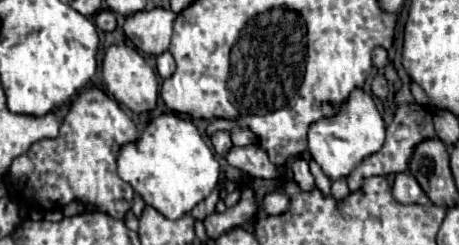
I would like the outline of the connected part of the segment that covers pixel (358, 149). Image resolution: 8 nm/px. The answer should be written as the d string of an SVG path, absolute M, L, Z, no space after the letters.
M354 89L352 97L332 119L316 121L308 131L308 151L312 159L322 167L330 181L346 179L366 157L378 153L386 139L386 125L378 113L372 97L362 89Z

